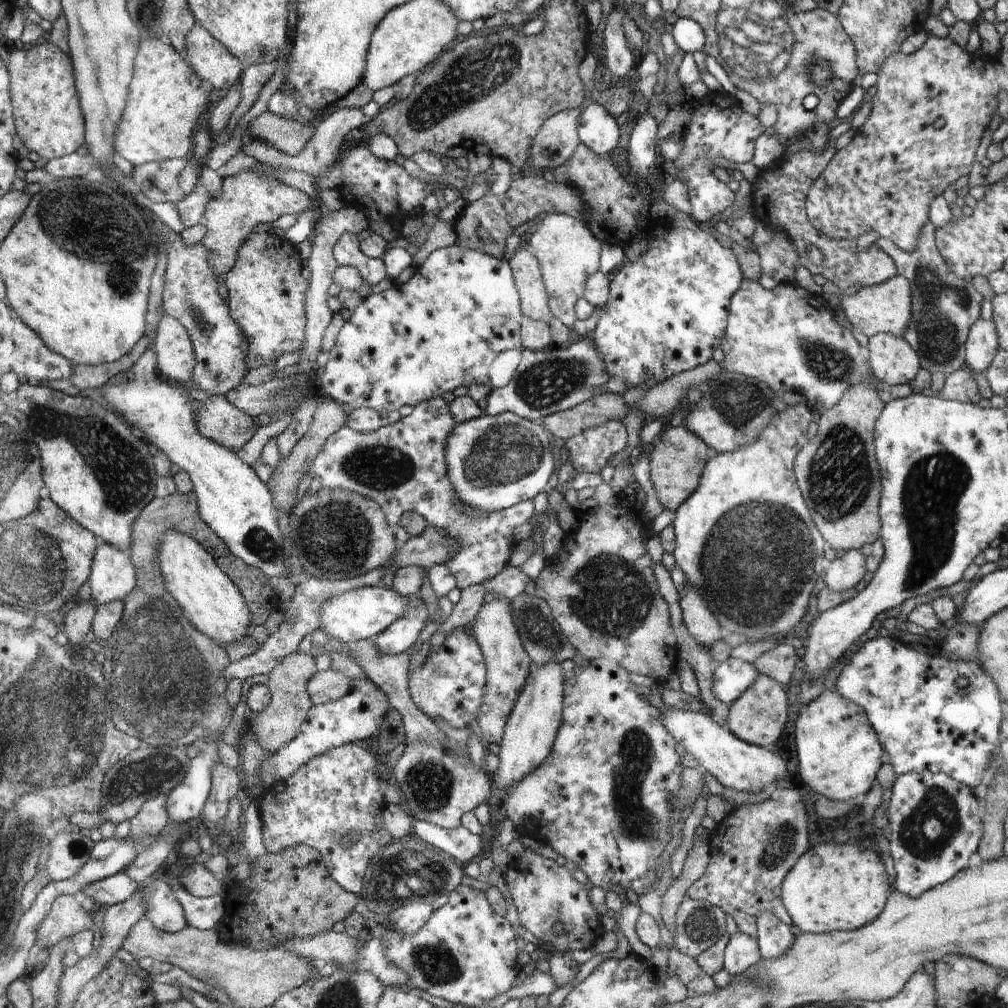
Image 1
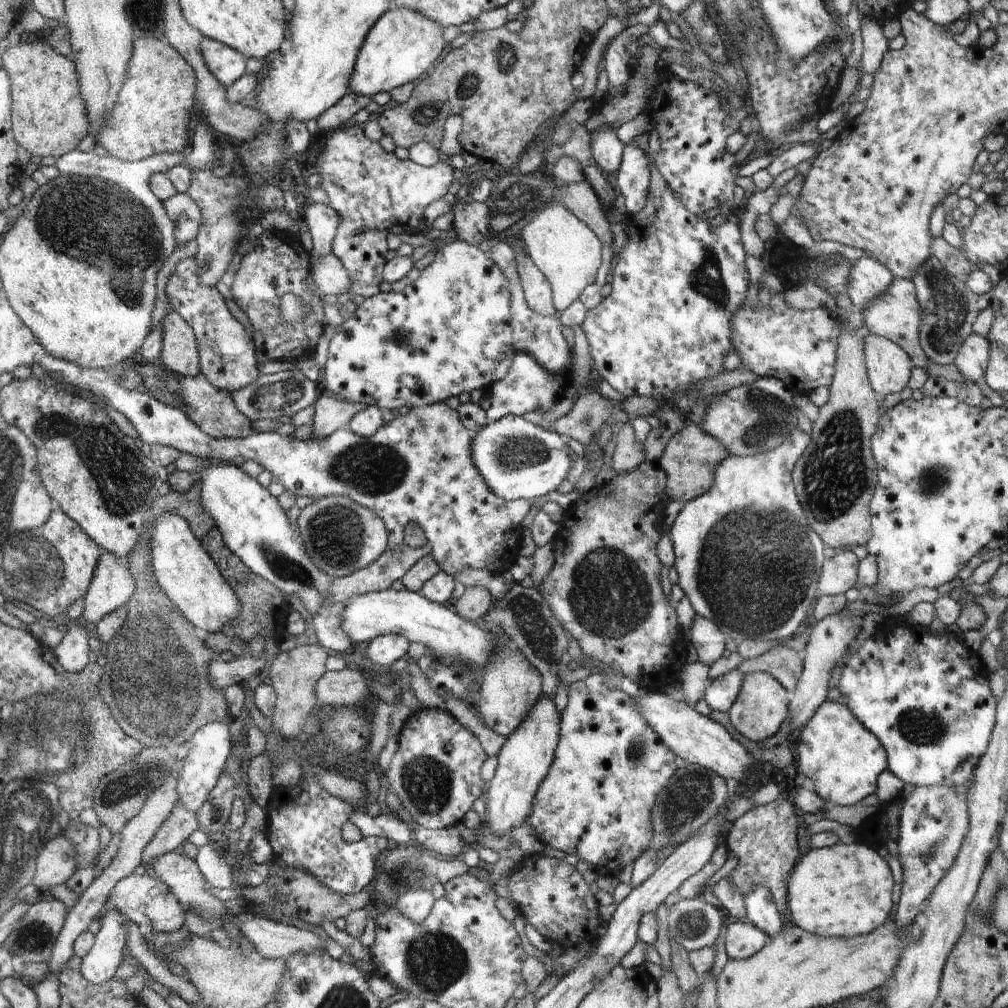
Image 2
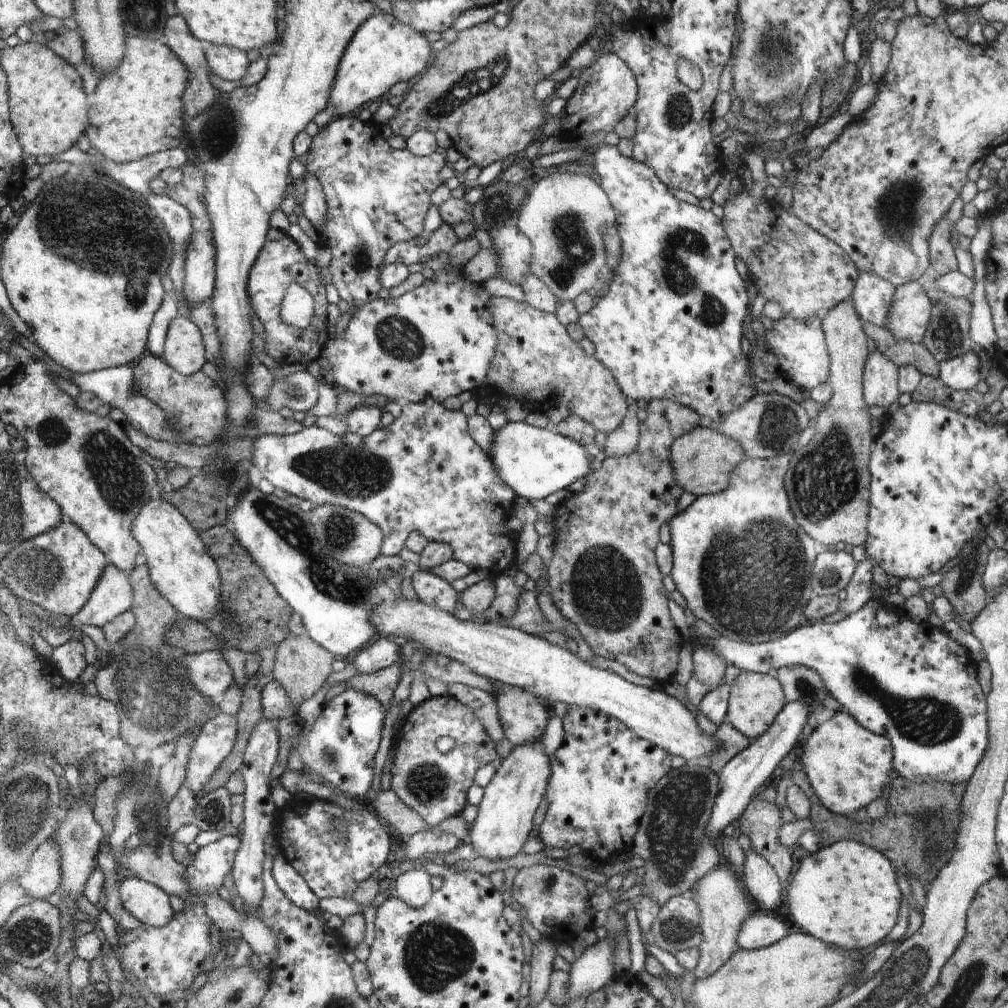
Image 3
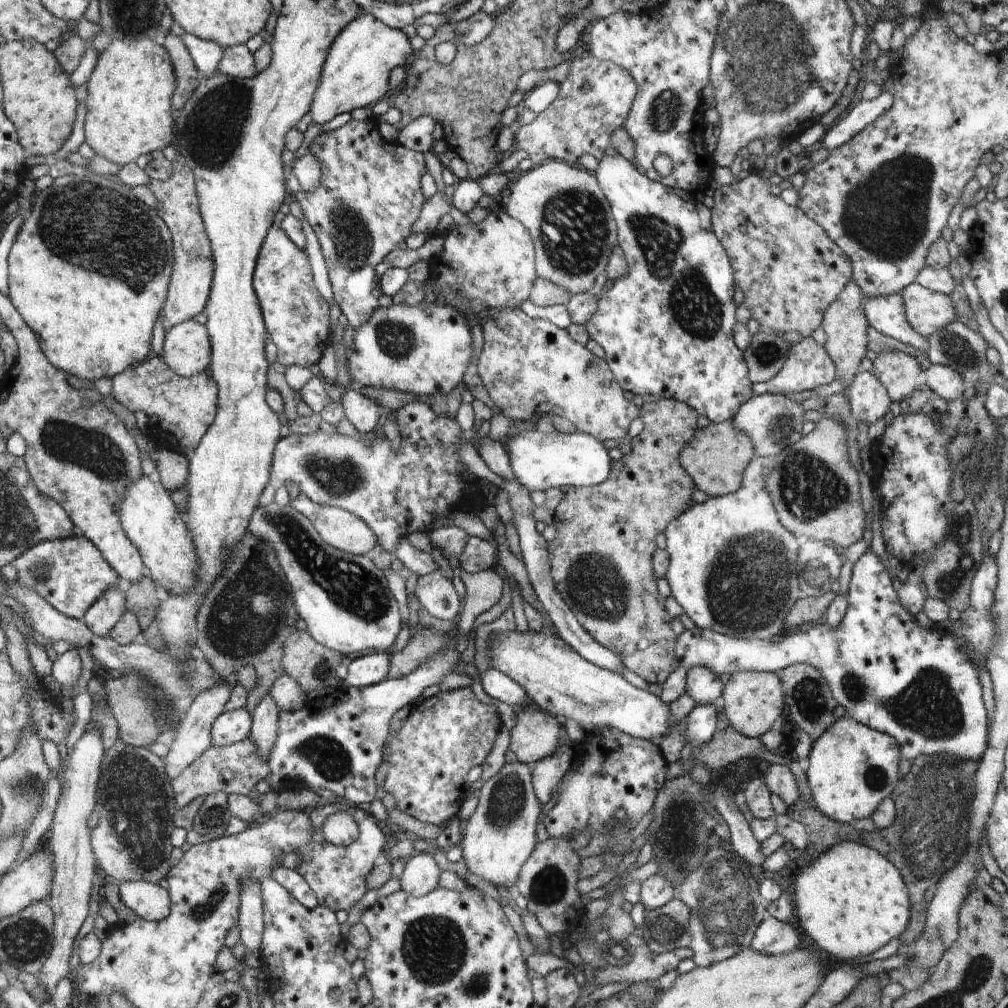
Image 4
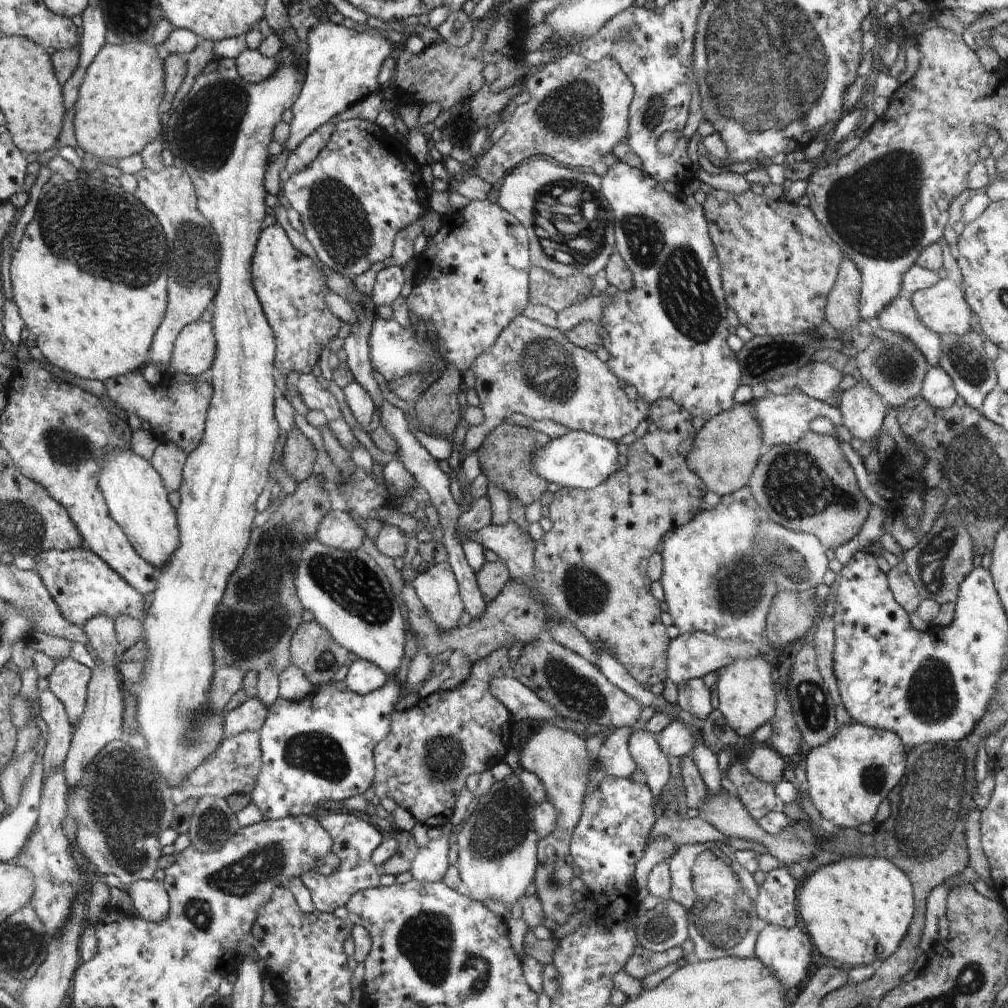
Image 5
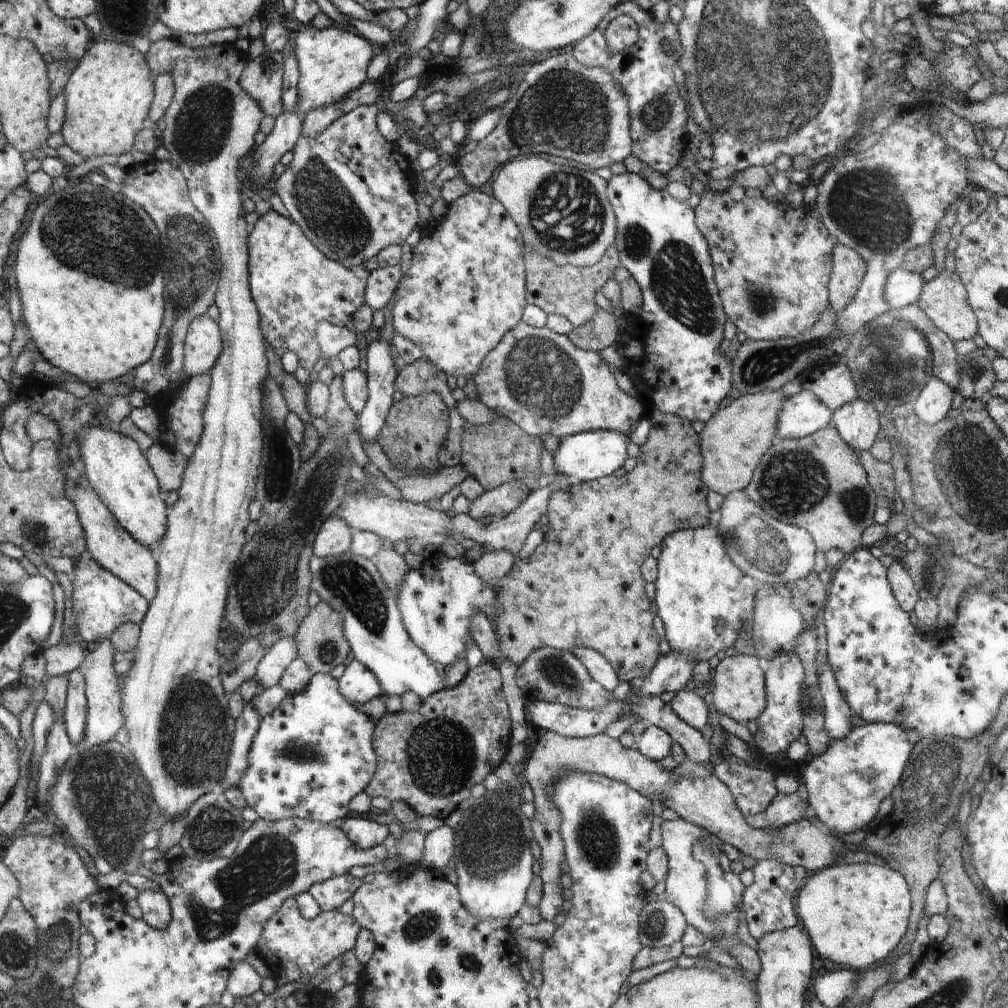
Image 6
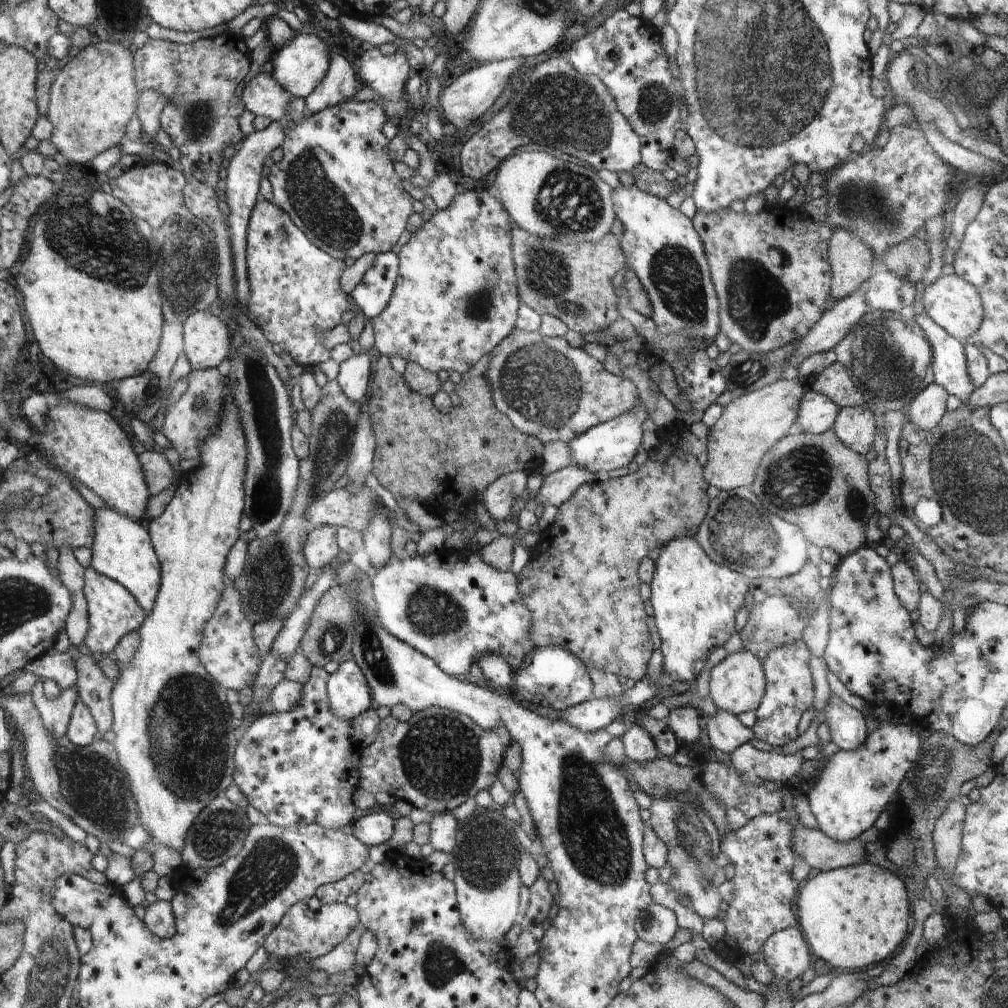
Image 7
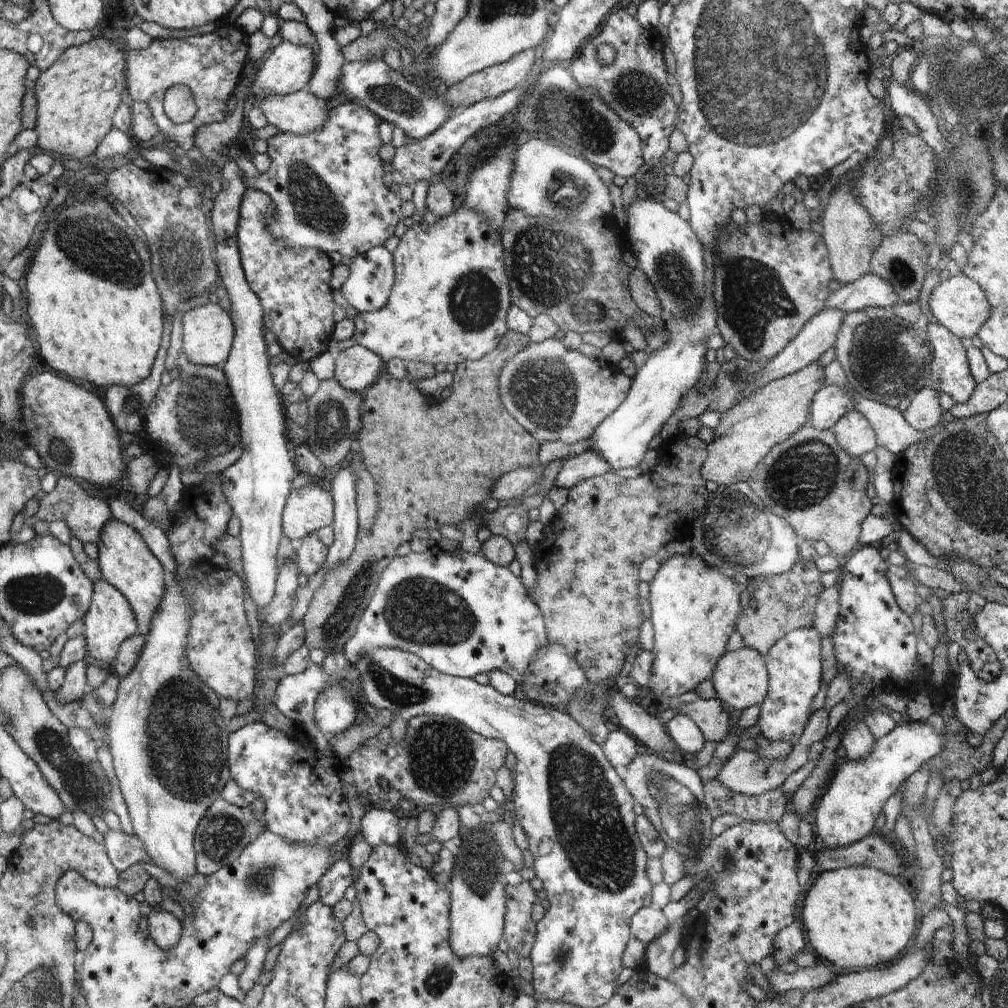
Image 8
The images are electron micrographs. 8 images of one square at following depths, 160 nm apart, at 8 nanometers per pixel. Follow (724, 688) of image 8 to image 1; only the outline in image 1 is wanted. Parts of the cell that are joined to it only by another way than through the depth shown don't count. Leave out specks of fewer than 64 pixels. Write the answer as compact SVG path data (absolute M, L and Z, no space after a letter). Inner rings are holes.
M758 674L754 683L729 706L727 726L732 730L732 734L736 734L736 738L742 739L743 742L767 748L780 738L786 726L786 712L788 712L786 708L788 708L788 698L782 686L775 679Z

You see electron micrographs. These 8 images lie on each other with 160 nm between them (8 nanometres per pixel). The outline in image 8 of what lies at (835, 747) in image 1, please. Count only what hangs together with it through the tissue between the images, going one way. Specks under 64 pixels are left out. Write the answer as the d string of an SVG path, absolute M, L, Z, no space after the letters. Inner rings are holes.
M910 720L896 725L888 734L875 740L873 752L865 759L855 761L847 758L842 762L833 774L828 789L817 800L812 813L813 817L811 817L816 825L815 831L823 840L823 846L828 848L845 847L869 835L888 798L900 789L911 774L940 753L941 748L940 735L934 732L930 725Z

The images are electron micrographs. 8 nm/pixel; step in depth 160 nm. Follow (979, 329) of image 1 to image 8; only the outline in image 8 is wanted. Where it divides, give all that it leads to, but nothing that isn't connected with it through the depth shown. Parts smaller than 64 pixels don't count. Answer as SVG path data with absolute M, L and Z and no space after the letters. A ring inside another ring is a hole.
M926 386L912 398L910 406L903 412L905 419L919 431L928 432L946 419L940 407L939 394Z

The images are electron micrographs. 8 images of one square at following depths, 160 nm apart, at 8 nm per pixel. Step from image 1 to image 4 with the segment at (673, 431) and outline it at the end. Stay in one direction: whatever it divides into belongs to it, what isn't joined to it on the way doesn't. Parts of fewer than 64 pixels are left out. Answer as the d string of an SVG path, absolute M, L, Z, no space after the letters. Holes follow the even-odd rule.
M733 420L710 423L697 430L690 442L683 446L681 462L699 489L710 497L721 497L735 493L742 484L742 476L754 457L755 447L751 438L736 427Z

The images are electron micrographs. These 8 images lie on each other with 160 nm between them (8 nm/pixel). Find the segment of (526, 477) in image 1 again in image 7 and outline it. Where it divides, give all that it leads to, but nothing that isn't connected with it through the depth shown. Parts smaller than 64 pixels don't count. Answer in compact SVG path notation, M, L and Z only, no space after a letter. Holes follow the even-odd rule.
M638 402L629 413L593 426L582 436L567 443L571 454L571 464L585 468L594 474L600 470L610 472L610 470L628 466L632 462L632 458L636 456L636 450L642 442L642 424L634 416L634 412L638 412L639 406L640 403Z

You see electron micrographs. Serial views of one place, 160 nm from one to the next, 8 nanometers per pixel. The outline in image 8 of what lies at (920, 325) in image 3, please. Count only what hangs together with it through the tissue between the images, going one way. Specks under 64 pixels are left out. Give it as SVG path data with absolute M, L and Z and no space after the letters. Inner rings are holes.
M962 272L957 276L950 276L947 280L940 281L940 284L932 291L930 308L935 320L959 339L972 338L977 334L990 314L990 305L980 285Z

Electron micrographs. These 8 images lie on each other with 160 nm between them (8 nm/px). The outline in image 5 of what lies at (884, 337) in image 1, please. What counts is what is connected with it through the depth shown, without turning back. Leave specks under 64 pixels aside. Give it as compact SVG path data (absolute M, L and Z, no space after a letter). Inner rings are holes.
M857 378L857 383L845 390L839 401L842 425L854 438L864 442L878 434L889 407L866 382Z

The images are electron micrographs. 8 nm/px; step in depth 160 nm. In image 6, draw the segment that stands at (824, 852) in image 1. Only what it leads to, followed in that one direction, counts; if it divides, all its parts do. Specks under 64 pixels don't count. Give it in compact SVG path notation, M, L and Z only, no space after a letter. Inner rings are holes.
M886 862L832 864L803 881L795 911L822 959L863 972L884 962L902 940L911 915L911 894L902 873Z

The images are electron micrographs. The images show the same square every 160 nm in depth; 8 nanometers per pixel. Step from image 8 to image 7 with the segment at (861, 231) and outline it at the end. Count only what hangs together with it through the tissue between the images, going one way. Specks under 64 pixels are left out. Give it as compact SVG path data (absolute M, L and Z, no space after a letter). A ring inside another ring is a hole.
M834 227L832 236L829 240L828 247L829 263L831 266L831 296L835 299L843 299L844 297L854 294L861 288L864 281L868 281L875 271L874 258L872 251L867 247L852 231L844 227Z

